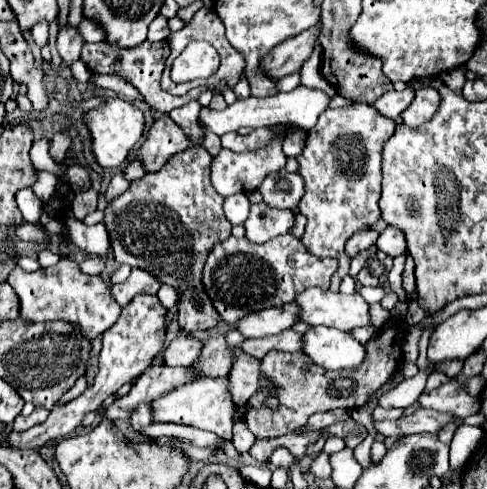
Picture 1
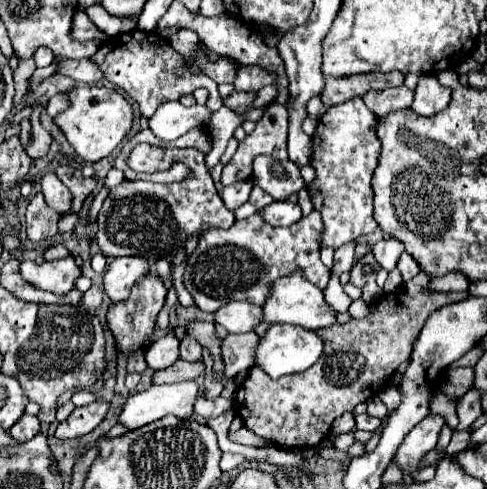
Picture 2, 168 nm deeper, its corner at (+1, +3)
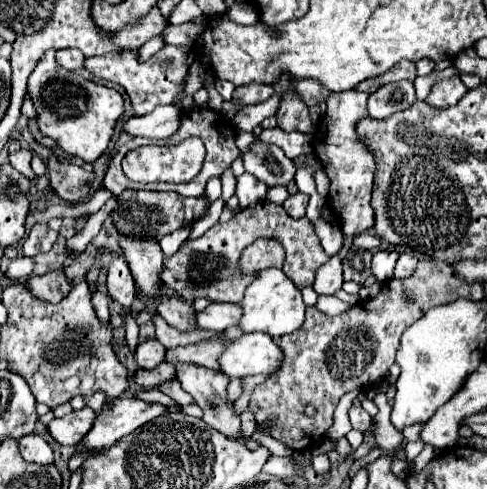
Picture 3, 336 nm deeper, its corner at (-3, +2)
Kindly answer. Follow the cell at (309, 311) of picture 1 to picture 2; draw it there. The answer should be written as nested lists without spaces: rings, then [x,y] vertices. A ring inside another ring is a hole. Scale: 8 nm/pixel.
[[[291,274],[277,280],[277,286],[273,286],[273,294],[269,296],[269,302],[263,304],[263,322],[295,324],[295,326],[319,330],[319,328],[333,326],[337,322],[337,312],[325,302],[321,288],[309,284],[305,278],[301,278],[301,274]]]

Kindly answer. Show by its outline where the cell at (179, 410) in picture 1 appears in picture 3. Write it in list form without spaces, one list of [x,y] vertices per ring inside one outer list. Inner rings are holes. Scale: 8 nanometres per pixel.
[[[119,397],[113,403],[105,401],[95,425],[81,439],[81,451],[103,451],[115,445],[121,437],[165,413],[163,405],[149,405],[133,397]]]

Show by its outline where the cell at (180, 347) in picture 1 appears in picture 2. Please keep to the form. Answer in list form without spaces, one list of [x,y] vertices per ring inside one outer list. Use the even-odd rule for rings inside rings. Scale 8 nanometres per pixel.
[[[171,332],[171,334],[151,342],[151,346],[145,348],[145,360],[147,360],[147,366],[153,370],[163,370],[163,368],[171,366],[173,362],[177,362],[179,360],[177,336]]]

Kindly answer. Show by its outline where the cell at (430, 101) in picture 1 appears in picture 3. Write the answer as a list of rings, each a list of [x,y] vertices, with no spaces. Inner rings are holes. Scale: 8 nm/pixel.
[[[455,75],[451,79],[435,83],[431,93],[429,93],[429,97],[425,101],[431,107],[449,107],[449,105],[455,105],[465,93],[467,93],[467,87],[463,85],[461,77]]]

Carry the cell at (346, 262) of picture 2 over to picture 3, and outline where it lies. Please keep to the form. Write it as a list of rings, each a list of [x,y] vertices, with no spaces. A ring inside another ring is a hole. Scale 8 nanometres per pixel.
[[[331,257],[325,265],[319,267],[315,281],[313,281],[313,291],[317,295],[335,295],[335,291],[341,289],[343,283],[343,267],[339,257]]]

